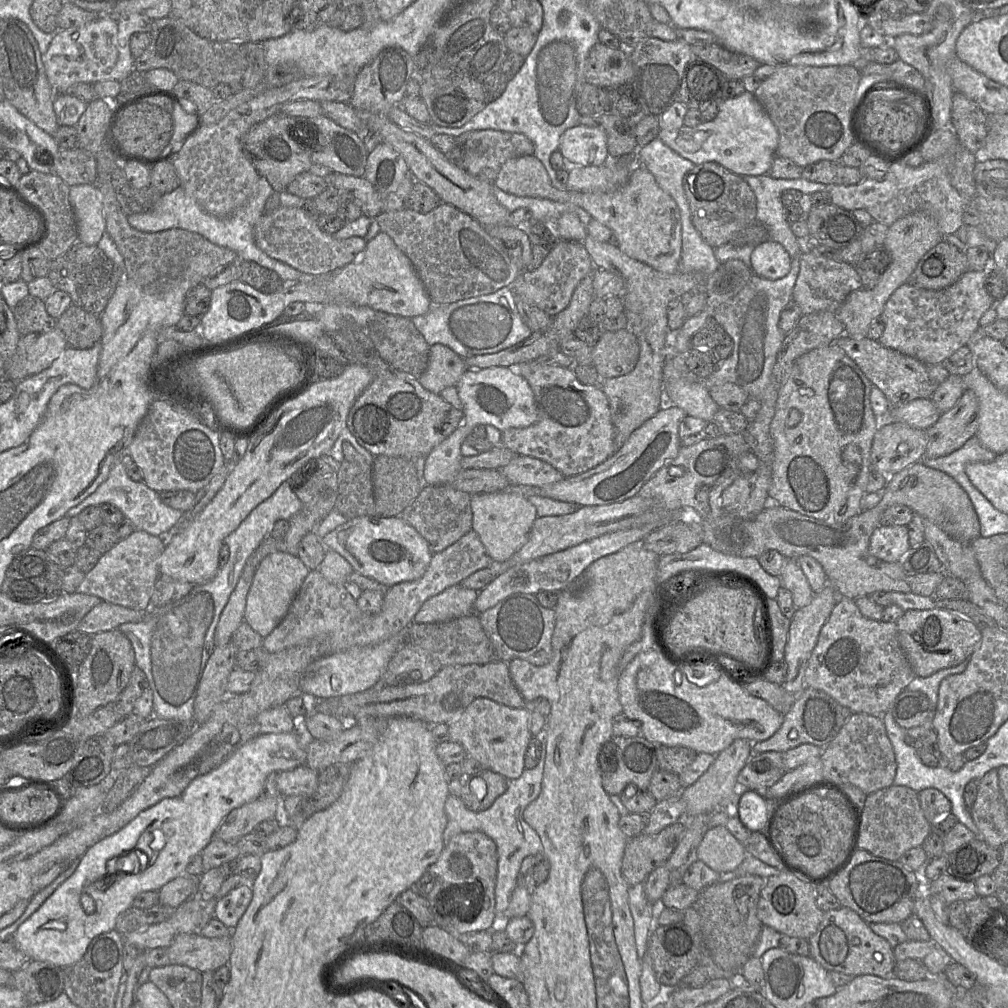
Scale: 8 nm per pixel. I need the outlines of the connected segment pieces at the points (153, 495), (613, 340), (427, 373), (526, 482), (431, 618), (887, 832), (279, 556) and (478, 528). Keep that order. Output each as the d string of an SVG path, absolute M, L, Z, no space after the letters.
M121 461L115 462L110 469L108 478L82 502L70 508L66 516L72 518L88 506L100 506L102 504L116 506L124 517L133 522L136 530L143 530L153 536L164 535L183 515L182 511L165 505L161 501L159 493L150 489L143 481L135 482L131 480Z
M629 330L603 331L592 347L592 365L600 379L620 377L630 373L639 358L637 337Z
M442 344L430 347L425 371L417 379L426 390L440 394L447 387L456 387L468 368L465 360Z
M516 455L506 466L496 470L506 477L510 485L541 487L564 478L550 464L524 455Z
M460 584L451 586L426 600L413 618L414 623L441 623L473 613L478 592Z
M891 785L867 795L862 809L858 846L876 857L899 861L908 850L921 847L931 832L931 824L922 812L918 792L909 787Z
M275 552L265 557L253 577L246 600L244 622L263 639L267 637L286 615L309 572L297 556Z
M498 491L471 495L472 529L479 536L492 561L503 562L513 556L527 541L537 518L535 507L520 494Z

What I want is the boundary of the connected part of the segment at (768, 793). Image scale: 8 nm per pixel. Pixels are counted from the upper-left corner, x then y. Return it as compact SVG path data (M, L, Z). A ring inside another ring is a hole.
M814 757L805 764L787 771L774 785L761 793L768 801L769 807L772 807L797 789L821 778L824 778L821 757Z

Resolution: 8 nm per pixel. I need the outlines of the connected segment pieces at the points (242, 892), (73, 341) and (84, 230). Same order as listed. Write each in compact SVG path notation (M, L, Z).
M242 885L231 890L217 900L214 917L233 930L248 908L252 896L253 891L250 885Z
M71 305L58 319L57 327L63 332L67 347L88 349L100 341L102 326L99 316Z
M93 184L70 186L69 200L74 211L78 241L96 246L105 232L102 196Z

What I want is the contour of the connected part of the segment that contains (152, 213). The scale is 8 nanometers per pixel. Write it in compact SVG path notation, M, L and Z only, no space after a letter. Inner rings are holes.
M259 177L255 192L247 202L228 217L216 217L202 210L199 205L178 186L173 191L160 196L155 205L147 212L127 216L134 229L141 232L160 232L179 228L197 233L210 243L228 248L237 254L238 260L252 261L276 272L283 281L298 281L302 273L291 266L269 257L260 250L254 241L254 226L265 213L265 203L274 193L265 177Z

